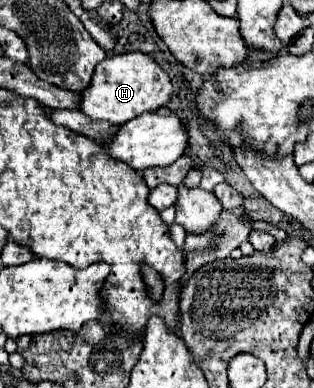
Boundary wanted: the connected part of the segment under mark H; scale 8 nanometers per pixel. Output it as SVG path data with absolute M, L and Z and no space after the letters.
M122 53L106 57L92 77L92 85L82 93L80 111L92 119L102 119L114 125L124 125L130 119L164 107L172 97L168 73L146 53Z

